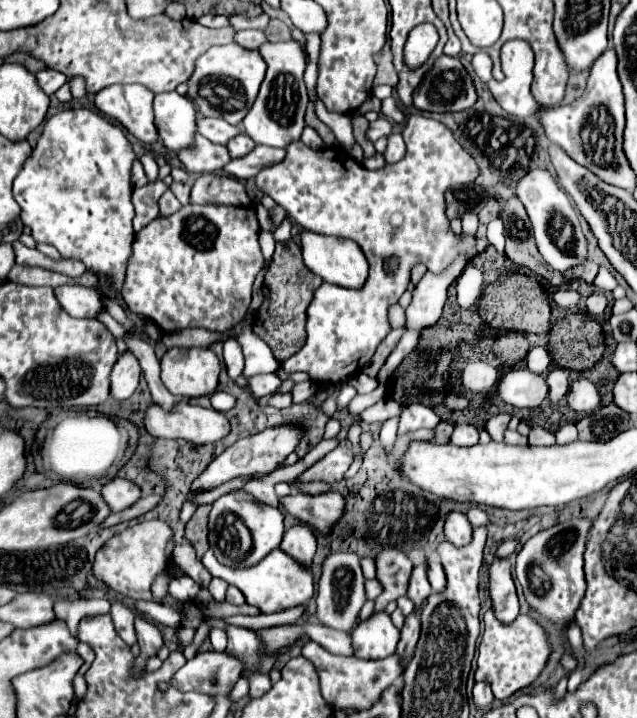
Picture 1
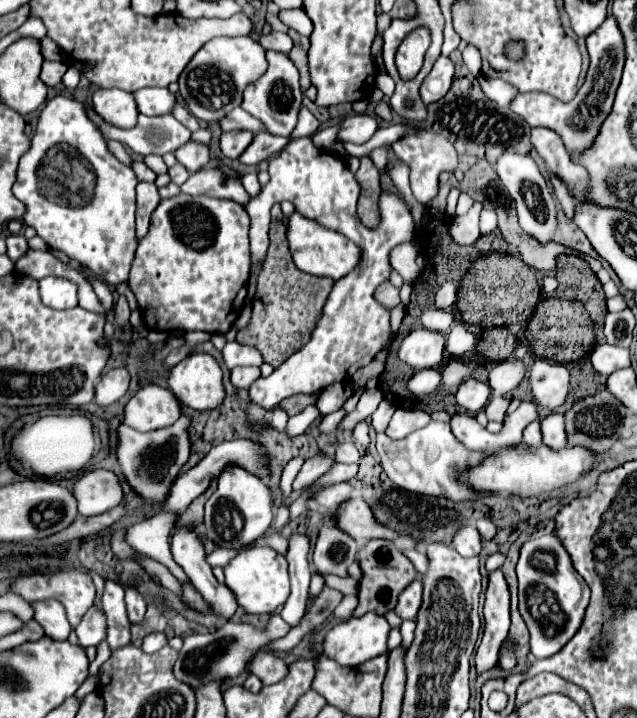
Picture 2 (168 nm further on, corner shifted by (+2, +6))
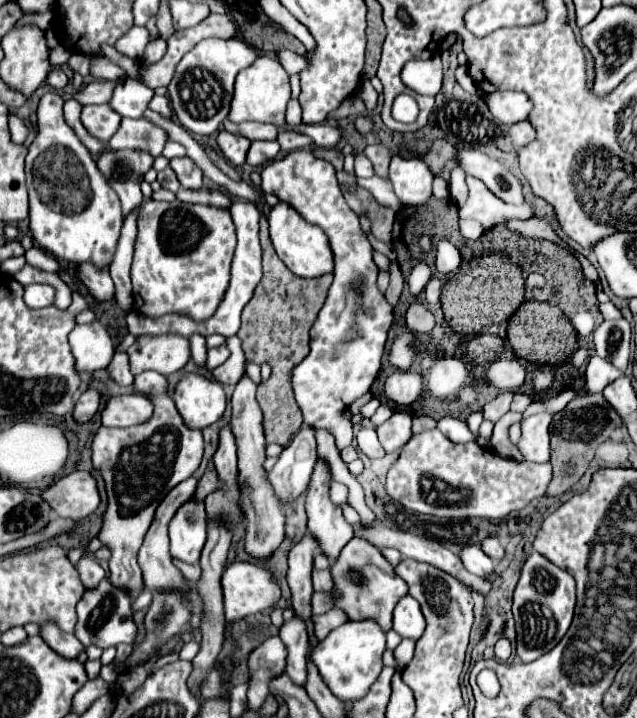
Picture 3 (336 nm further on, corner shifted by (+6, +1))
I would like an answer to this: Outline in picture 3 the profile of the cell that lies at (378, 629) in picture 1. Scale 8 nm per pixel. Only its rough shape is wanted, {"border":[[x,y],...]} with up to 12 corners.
{"border":[[346,621],[316,643],[312,661],[338,699],[368,693],[386,633]]}

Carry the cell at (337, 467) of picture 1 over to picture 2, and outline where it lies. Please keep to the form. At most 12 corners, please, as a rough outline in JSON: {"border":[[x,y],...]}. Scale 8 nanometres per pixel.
{"border":[[342,442],[336,452],[336,462],[354,464],[360,452],[352,442]]}

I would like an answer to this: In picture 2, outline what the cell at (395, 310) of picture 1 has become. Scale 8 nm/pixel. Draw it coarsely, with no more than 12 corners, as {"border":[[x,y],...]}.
{"border":[[390,282],[376,288],[376,300],[386,308],[400,304],[398,288]]}

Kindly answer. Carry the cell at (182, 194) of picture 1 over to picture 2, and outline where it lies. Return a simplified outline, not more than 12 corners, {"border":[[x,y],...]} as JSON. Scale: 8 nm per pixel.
{"border":[[182,164],[168,168],[174,184],[182,186],[188,180],[188,170]]}

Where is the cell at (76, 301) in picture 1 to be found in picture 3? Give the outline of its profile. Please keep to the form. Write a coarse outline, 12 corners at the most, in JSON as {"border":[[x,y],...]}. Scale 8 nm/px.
{"border":[[28,285],[24,301],[32,309],[54,305],[56,289]]}

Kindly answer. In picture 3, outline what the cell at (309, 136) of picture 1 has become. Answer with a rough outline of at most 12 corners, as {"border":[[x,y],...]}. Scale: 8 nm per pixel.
{"border":[[290,99],[286,121],[294,127],[302,123],[298,99]]}

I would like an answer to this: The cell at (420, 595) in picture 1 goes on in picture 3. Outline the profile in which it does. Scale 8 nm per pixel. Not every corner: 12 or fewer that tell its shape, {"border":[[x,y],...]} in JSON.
{"border":[[412,595],[394,609],[394,631],[418,639],[424,633],[424,615]]}

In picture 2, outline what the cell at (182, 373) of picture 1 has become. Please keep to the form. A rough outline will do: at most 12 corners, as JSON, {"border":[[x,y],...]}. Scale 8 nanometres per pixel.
{"border":[[210,354],[170,370],[168,386],[198,412],[224,402],[222,370]]}

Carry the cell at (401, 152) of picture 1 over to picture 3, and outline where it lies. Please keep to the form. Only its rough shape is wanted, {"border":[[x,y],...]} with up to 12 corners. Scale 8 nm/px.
{"border":[[364,153],[356,155],[358,177],[372,177],[374,167]]}

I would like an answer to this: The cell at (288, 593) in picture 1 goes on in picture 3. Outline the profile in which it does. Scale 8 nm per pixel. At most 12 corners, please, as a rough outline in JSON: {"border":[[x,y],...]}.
{"border":[[258,563],[224,569],[226,621],[276,607],[280,587]]}

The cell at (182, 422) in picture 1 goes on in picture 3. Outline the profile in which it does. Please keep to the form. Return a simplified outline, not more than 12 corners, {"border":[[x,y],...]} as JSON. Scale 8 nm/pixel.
{"border":[[144,395],[110,397],[104,427],[150,421],[154,403]]}

